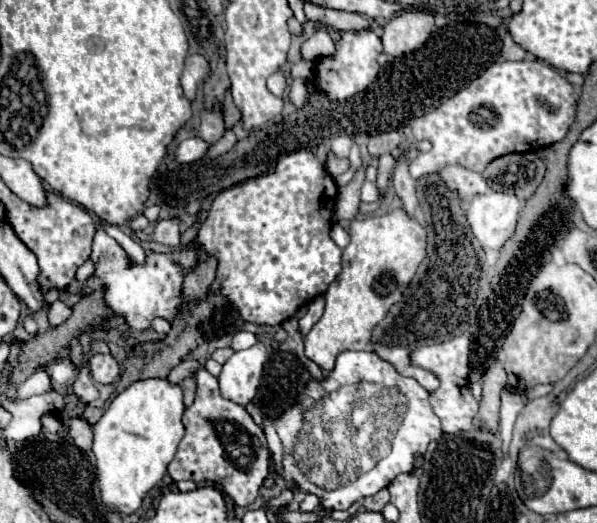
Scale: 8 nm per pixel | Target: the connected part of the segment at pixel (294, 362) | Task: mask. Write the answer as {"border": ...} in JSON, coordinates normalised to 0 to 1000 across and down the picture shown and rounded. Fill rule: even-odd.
{"border":[[[504,589],[491,608],[484,608],[477,620],[471,620],[471,627],[481,631],[481,650],[467,662],[464,673],[457,673],[457,681],[447,688],[444,707],[441,707],[441,727],[434,738],[430,757],[410,776],[410,784],[424,795],[424,803],[430,811],[437,811],[437,803],[444,803],[444,795],[451,795],[451,803],[457,803],[457,795],[467,795],[474,784],[491,780],[501,769],[501,753],[508,750],[511,734],[518,727],[541,727],[541,711],[538,704],[518,688],[511,681],[511,665],[508,665],[508,642],[497,631],[497,608],[511,600],[511,589]]]}

